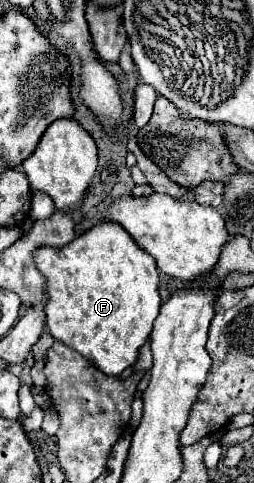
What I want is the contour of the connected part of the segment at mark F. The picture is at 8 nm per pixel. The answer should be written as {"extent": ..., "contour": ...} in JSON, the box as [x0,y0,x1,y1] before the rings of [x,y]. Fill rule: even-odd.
{"extent":[35,221,161,375],"contour":[[[105,221],[81,233],[69,245],[37,249],[35,261],[37,269],[47,279],[49,305],[45,307],[45,313],[49,333],[57,341],[77,349],[85,359],[93,359],[97,363],[97,369],[107,375],[119,375],[127,367],[135,365],[139,359],[139,349],[151,335],[151,327],[155,317],[159,315],[161,305],[161,297],[157,291],[159,271],[153,257],[141,251],[121,225]]]}

